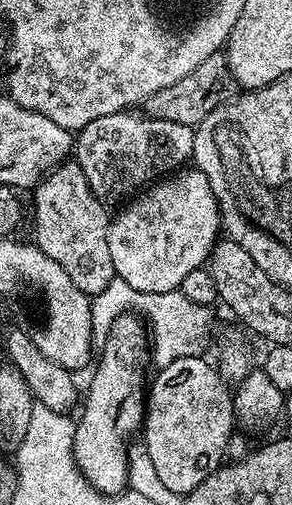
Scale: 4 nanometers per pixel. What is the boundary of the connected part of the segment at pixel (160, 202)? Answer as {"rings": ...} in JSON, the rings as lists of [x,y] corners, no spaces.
{"rings":[[[186,167],[161,178],[141,190],[118,215],[111,218],[108,251],[111,252],[115,276],[124,279],[133,290],[145,294],[167,294],[179,290],[189,272],[201,268],[208,260],[221,232],[221,213],[207,176],[196,167]]]}

